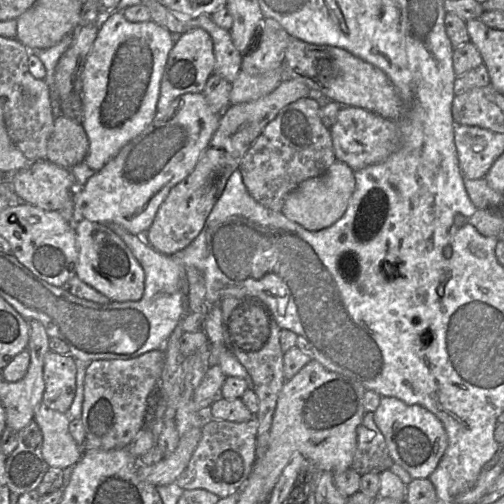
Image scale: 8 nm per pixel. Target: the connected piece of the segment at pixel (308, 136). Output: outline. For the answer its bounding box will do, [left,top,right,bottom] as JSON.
[238,97,336,212]

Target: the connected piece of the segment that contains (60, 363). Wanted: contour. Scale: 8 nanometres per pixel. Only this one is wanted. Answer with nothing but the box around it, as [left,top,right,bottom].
[41,351,76,414]

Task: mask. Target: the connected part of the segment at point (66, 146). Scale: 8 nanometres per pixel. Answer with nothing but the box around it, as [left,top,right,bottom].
[45,115,88,169]

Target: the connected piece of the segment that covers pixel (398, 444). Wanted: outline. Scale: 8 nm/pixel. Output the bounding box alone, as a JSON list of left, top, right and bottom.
[374,397,448,479]

